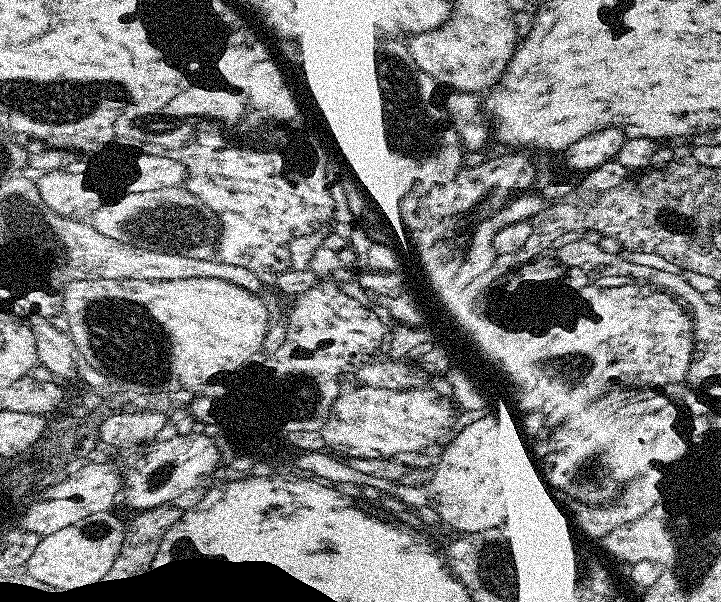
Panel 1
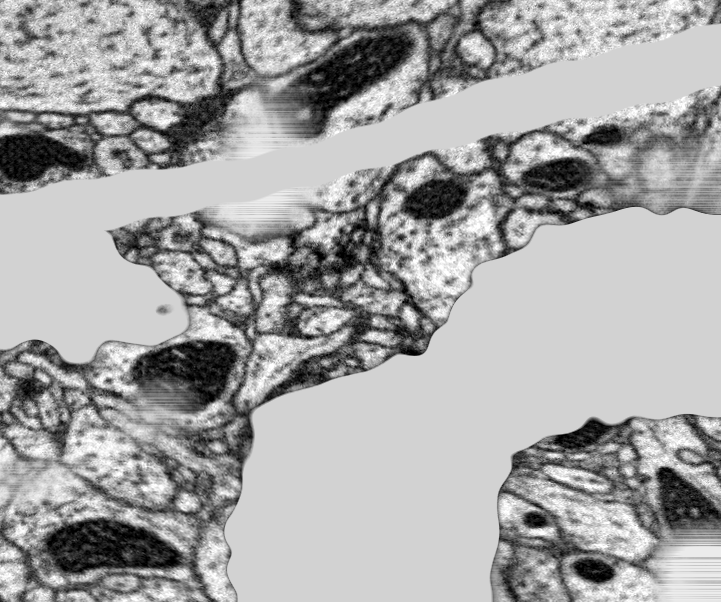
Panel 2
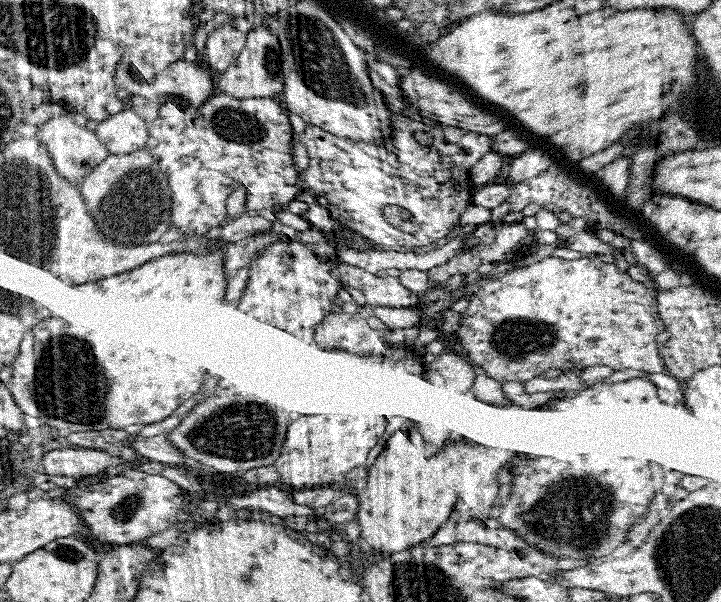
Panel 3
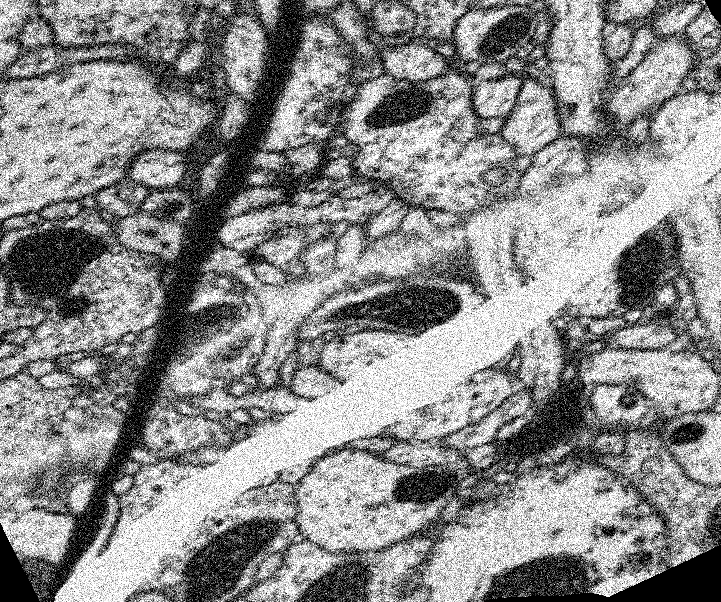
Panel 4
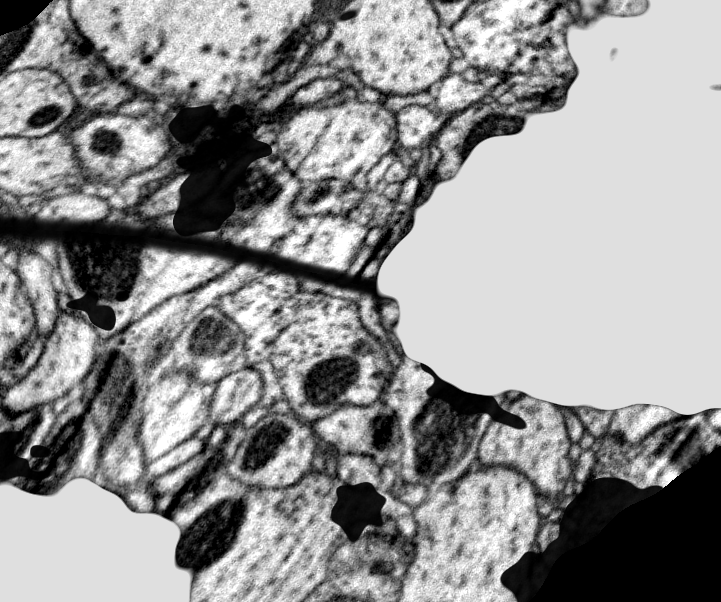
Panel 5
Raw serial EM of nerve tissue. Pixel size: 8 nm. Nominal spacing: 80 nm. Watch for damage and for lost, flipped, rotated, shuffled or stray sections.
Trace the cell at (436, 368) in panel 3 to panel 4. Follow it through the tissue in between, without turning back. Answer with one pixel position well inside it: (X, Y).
(309, 382)

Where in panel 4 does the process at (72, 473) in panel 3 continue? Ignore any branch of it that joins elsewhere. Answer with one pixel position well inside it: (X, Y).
(646, 336)

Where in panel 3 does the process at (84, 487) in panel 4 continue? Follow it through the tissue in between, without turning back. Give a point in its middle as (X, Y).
(717, 399)

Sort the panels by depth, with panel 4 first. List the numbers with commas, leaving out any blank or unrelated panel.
4, 2, 5, 1, 3

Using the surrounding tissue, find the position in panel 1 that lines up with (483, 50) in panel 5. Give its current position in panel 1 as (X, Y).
(567, 445)

